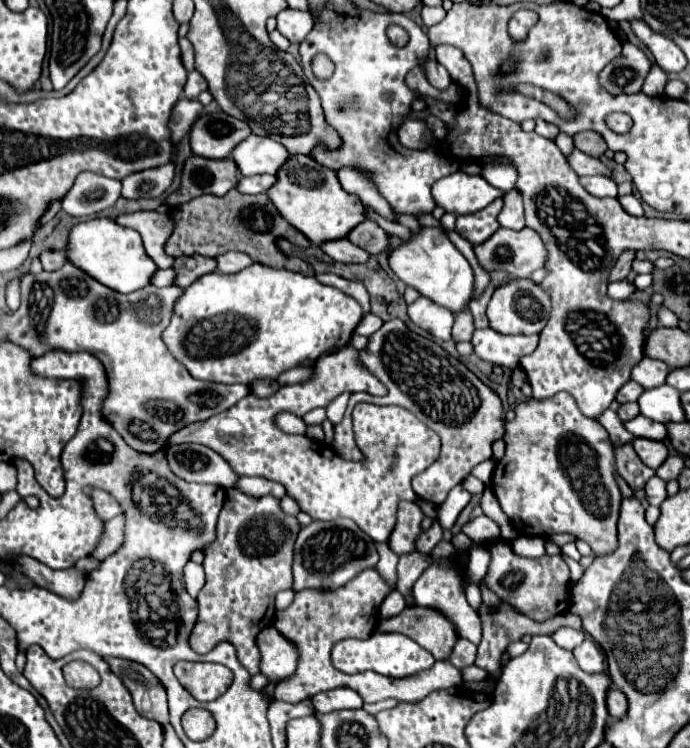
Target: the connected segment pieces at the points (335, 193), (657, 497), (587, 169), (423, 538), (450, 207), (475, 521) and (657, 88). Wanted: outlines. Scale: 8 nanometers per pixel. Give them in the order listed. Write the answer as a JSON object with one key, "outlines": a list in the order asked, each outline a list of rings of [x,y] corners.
{"outlines":[[[[292,156],[280,170],[278,170],[280,182],[272,186],[272,192],[268,196],[272,198],[274,206],[284,214],[284,218],[298,228],[306,238],[314,244],[320,246],[330,240],[340,240],[346,238],[352,228],[356,228],[360,222],[366,220],[364,214],[364,204],[360,202],[358,196],[348,194],[342,190],[336,172],[334,170],[324,170],[316,160],[310,156]]],[[[652,476],[652,478],[646,482],[644,492],[646,492],[646,498],[648,498],[650,504],[660,506],[660,504],[666,500],[666,496],[668,496],[668,494],[666,494],[666,480],[662,480],[662,478],[658,478],[658,476]]],[[[574,150],[570,156],[568,156],[568,162],[570,166],[576,170],[578,176],[596,176],[596,174],[604,174],[608,178],[612,178],[612,170],[598,158],[592,158],[580,150]]],[[[434,520],[434,524],[430,526],[430,530],[424,530],[424,532],[418,534],[418,538],[416,538],[416,552],[430,556],[432,548],[434,548],[440,540],[442,540],[442,528],[440,528],[440,524]]],[[[458,170],[434,182],[432,196],[436,204],[442,206],[446,212],[460,216],[478,212],[496,198],[502,198],[504,194],[498,188],[490,186],[482,176],[472,176]]],[[[476,516],[462,528],[473,543],[494,542],[500,538],[500,526],[488,516]]],[[[652,66],[652,74],[648,74],[642,92],[648,96],[662,96],[666,82],[668,82],[668,76],[658,66]]]]}

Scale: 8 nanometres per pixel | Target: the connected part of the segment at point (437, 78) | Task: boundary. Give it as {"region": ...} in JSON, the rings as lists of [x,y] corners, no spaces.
{"region":[[[428,60],[428,62],[424,64],[424,68],[426,68],[428,82],[430,82],[434,88],[438,88],[438,90],[446,90],[446,88],[450,86],[452,78],[450,78],[448,70],[444,70],[444,66],[440,66],[436,60]]]}

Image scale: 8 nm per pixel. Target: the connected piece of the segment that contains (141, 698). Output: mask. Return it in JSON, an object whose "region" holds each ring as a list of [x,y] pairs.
{"region":[[[106,658],[110,670],[124,682],[124,686],[132,694],[134,708],[140,716],[156,720],[164,726],[168,722],[168,702],[166,702],[166,690],[162,682],[142,664],[124,660],[124,658]]]}

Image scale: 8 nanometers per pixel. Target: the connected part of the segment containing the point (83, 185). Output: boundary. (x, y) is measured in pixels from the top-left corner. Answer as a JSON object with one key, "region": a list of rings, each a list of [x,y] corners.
{"region":[[[82,172],[76,178],[74,186],[68,190],[68,194],[64,196],[62,208],[72,216],[88,216],[114,206],[118,198],[120,198],[118,180]]]}

